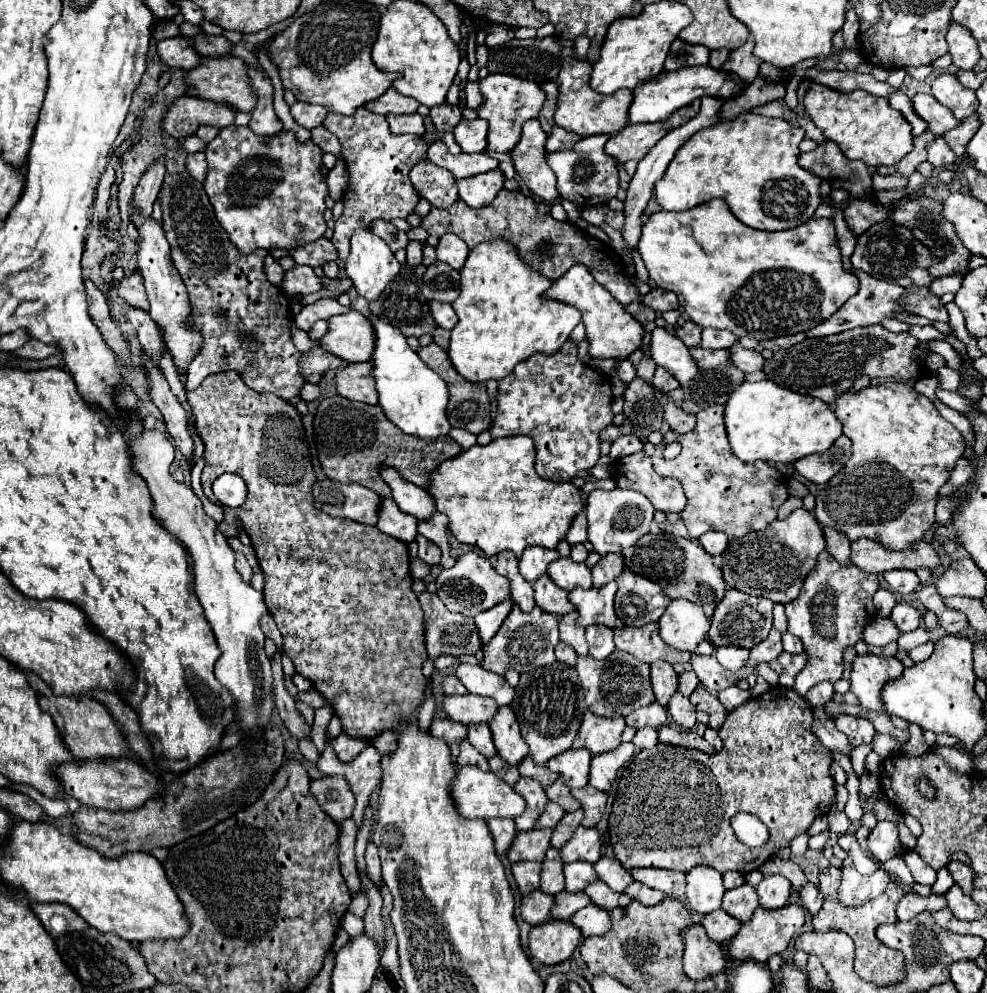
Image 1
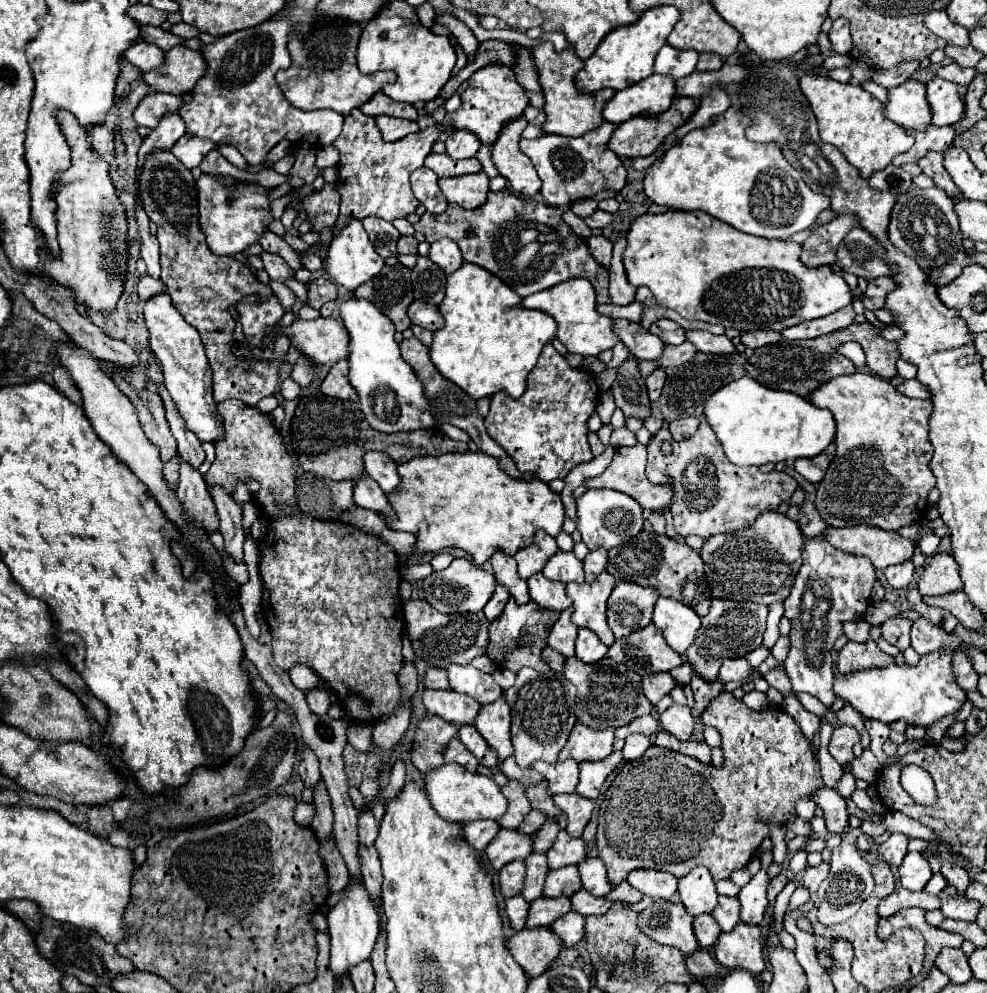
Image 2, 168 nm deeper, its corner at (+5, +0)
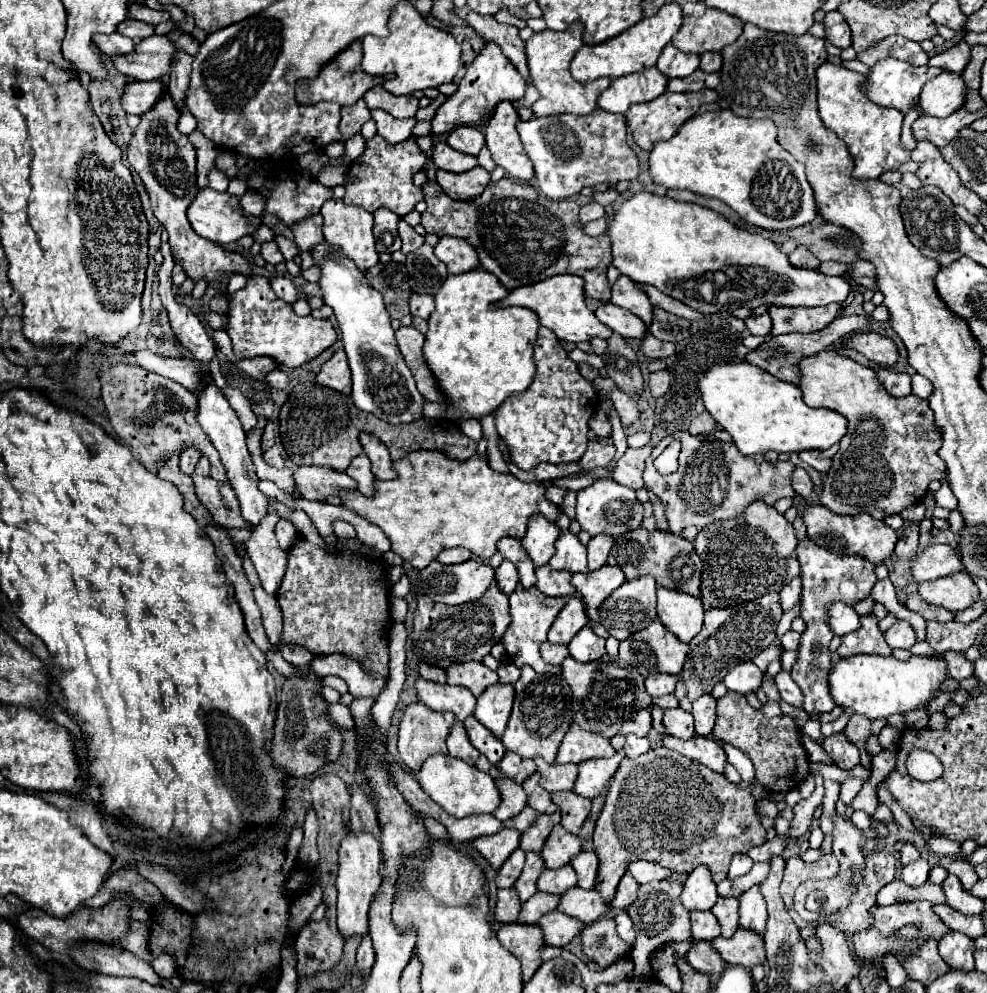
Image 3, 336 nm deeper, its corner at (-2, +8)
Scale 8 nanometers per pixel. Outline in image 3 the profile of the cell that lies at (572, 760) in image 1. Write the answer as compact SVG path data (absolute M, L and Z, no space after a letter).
M536 756L534 762L538 764L540 772L540 784L548 792L558 792L558 790L572 790L576 776L578 776L578 764L548 764L542 756Z

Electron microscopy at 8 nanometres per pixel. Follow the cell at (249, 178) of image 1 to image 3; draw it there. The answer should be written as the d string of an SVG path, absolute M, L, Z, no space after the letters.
M202 188L196 196L196 200L190 204L188 208L188 220L194 228L194 232L206 240L218 242L218 244L230 244L230 242L238 242L242 236L248 236L252 232L258 230L258 226L262 224L260 218L256 216L248 216L242 206L240 206L240 198L236 198L230 192L216 192L212 188Z

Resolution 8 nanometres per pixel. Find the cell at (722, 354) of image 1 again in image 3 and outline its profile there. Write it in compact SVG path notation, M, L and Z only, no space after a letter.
M652 334L648 336L648 340L644 340L640 344L640 350L648 356L648 358L668 358L676 352L676 344L674 342L662 342L658 338L654 338Z

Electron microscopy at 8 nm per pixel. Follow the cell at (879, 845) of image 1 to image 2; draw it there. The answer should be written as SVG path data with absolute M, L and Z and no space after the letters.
M891 834L889 840L879 844L877 852L883 856L885 862L889 862L891 866L899 868L903 858L905 858L905 854L907 854L907 836L905 834Z

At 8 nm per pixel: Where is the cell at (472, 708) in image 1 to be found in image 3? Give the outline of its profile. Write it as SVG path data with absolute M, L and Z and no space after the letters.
M418 678L416 682L418 698L432 710L448 710L460 722L474 714L476 696L464 686L450 686L450 684L434 684L430 680Z

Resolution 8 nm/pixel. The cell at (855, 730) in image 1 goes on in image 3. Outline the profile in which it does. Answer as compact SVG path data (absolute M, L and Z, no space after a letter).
M838 732L838 734L832 734L830 738L826 738L824 750L828 756L834 758L834 762L840 768L852 768L852 766L860 764L860 750L848 740L848 736L844 732Z

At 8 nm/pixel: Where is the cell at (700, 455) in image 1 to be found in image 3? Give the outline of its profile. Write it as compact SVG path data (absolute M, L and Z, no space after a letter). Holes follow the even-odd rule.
M716 430L706 436L692 436L688 432L676 432L668 438L664 438L648 456L646 470L644 470L644 482L646 488L652 490L662 504L666 506L666 518L672 534L680 534L686 526L694 524L698 528L704 528L716 520L736 518L744 514L744 510L756 502L764 500L766 504L774 504L780 498L792 498L796 492L792 488L792 462L766 462L764 456L742 456L730 438L728 432ZM670 440L680 440L680 466L674 474L662 476L654 468L654 458L670 444Z

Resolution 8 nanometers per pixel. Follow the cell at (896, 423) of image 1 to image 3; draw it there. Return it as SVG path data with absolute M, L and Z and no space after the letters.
M832 350L832 356L812 356L800 366L804 380L800 390L812 408L832 408L848 420L848 432L832 460L820 494L822 506L836 514L870 514L884 520L922 502L932 480L946 472L938 450L942 436L934 426L928 400L914 394L894 398L878 380L876 372Z

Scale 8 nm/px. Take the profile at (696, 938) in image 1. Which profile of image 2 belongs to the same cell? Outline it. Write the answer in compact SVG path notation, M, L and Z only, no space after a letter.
M655 900L639 912L637 926L645 936L657 940L657 944L673 946L683 954L691 954L699 948L693 934L693 916L685 912L681 902Z

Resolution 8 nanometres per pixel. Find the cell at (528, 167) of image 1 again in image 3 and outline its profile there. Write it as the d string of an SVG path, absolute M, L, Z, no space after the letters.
M500 102L492 118L484 126L484 136L494 162L502 166L512 178L530 182L534 178L534 166L532 160L528 160L528 154L524 152L524 146L516 132L518 122L520 118L512 108L512 102Z

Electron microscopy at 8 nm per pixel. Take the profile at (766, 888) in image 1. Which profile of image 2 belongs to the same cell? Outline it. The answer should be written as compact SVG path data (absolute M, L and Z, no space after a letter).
M771 854L761 856L761 870L751 878L747 886L741 888L739 892L739 904L741 904L741 922L745 924L759 924L763 920L765 908L769 904L767 900L767 886L771 878L767 876L767 868L773 862Z

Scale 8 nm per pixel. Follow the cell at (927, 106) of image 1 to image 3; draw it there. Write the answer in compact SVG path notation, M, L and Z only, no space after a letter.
M886 58L886 60L880 60L876 66L872 66L872 74L866 76L868 84L866 84L866 94L878 104L878 106L884 106L884 108L896 108L900 112L910 112L912 108L920 110L920 92L922 92L922 86L938 76L942 70L940 68L932 68L932 66L912 66L908 62L902 62L898 58Z

